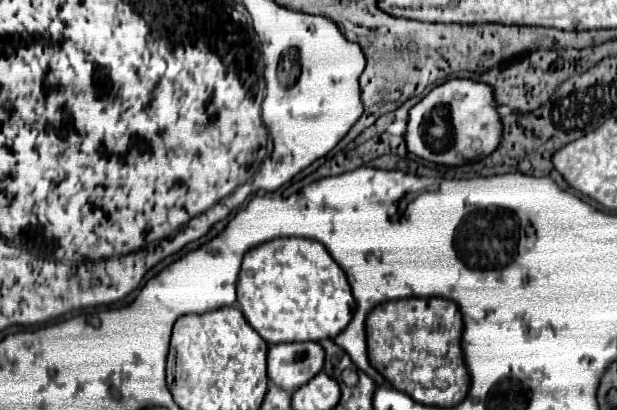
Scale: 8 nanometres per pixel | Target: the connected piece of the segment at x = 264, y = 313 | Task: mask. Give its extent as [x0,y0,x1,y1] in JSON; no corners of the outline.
[237,238,355,344]

